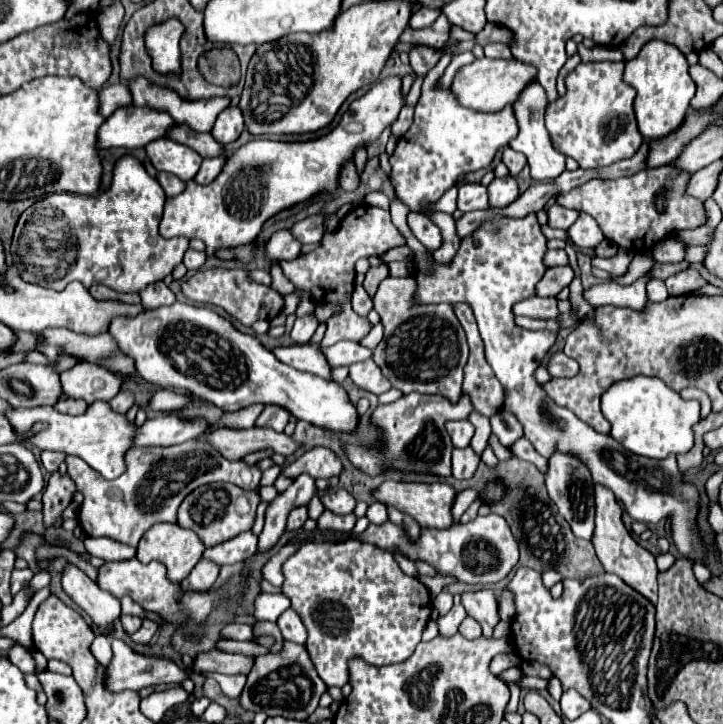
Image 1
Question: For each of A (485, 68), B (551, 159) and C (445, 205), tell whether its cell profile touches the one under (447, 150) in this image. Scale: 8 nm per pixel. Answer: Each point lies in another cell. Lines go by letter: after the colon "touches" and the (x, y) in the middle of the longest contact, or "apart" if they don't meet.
A: touches (475, 109)
B: touches (517, 124)
C: touches (438, 198)

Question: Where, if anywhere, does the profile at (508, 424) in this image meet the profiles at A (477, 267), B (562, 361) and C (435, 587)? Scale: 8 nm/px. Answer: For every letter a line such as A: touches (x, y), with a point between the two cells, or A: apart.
A: touches (516, 419)
B: apart
C: apart

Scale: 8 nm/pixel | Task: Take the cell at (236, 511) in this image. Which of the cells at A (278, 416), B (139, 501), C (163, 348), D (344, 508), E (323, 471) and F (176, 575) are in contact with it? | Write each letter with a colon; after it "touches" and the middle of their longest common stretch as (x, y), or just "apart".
A: apart
B: touches (196, 488)
C: apart
D: apart
E: apart
F: touches (193, 532)

